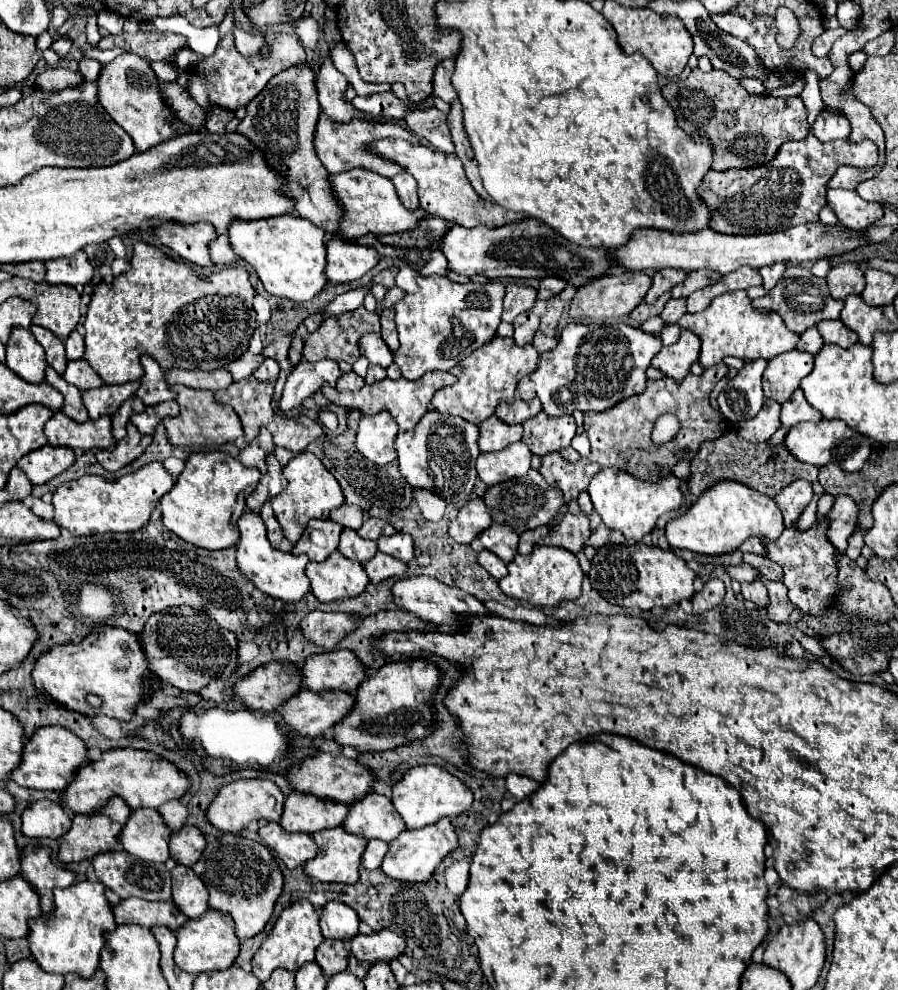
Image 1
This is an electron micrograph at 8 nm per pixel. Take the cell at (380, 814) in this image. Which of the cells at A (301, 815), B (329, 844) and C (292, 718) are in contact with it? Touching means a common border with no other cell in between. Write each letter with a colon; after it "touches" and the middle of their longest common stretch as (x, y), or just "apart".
A: touches (345, 815)
B: touches (353, 833)
C: apart

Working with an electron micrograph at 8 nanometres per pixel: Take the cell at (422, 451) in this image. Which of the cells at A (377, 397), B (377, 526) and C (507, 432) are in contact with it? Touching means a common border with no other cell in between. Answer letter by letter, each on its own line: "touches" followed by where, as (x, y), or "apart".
A: touches (417, 423)
B: apart
C: touches (477, 439)

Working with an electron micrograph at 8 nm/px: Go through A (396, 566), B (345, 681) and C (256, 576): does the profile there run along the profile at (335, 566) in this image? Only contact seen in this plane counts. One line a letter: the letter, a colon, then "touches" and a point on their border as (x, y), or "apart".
A: touches (366, 573)
B: apart
C: touches (306, 576)

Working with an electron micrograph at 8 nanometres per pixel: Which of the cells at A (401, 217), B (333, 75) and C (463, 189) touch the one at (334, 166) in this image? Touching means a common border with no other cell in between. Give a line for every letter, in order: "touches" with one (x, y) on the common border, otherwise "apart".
A: touches (362, 168)
B: touches (336, 122)
C: touches (385, 157)

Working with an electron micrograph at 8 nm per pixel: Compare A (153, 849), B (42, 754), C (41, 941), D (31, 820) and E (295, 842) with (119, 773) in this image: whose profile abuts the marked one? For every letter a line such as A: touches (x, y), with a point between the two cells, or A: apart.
A: touches (144, 807)
B: touches (73, 773)
C: apart
D: touches (66, 809)
E: apart

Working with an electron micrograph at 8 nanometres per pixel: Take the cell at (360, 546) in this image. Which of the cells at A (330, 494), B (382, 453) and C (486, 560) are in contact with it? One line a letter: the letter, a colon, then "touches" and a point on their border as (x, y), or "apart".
A: apart
B: apart
C: apart

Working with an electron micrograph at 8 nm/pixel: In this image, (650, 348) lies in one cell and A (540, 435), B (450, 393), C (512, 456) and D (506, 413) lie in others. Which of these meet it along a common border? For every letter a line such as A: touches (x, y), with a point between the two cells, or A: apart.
A: touches (555, 417)
B: touches (525, 376)
C: apart
D: touches (531, 399)

